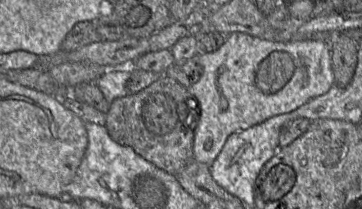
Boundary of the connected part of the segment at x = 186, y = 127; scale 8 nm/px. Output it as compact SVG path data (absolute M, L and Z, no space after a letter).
M160 75L159 79L136 94L115 99L106 113L105 127L110 137L122 146L132 148L139 156L159 169L178 175L193 160L195 100L188 89L176 80Z

